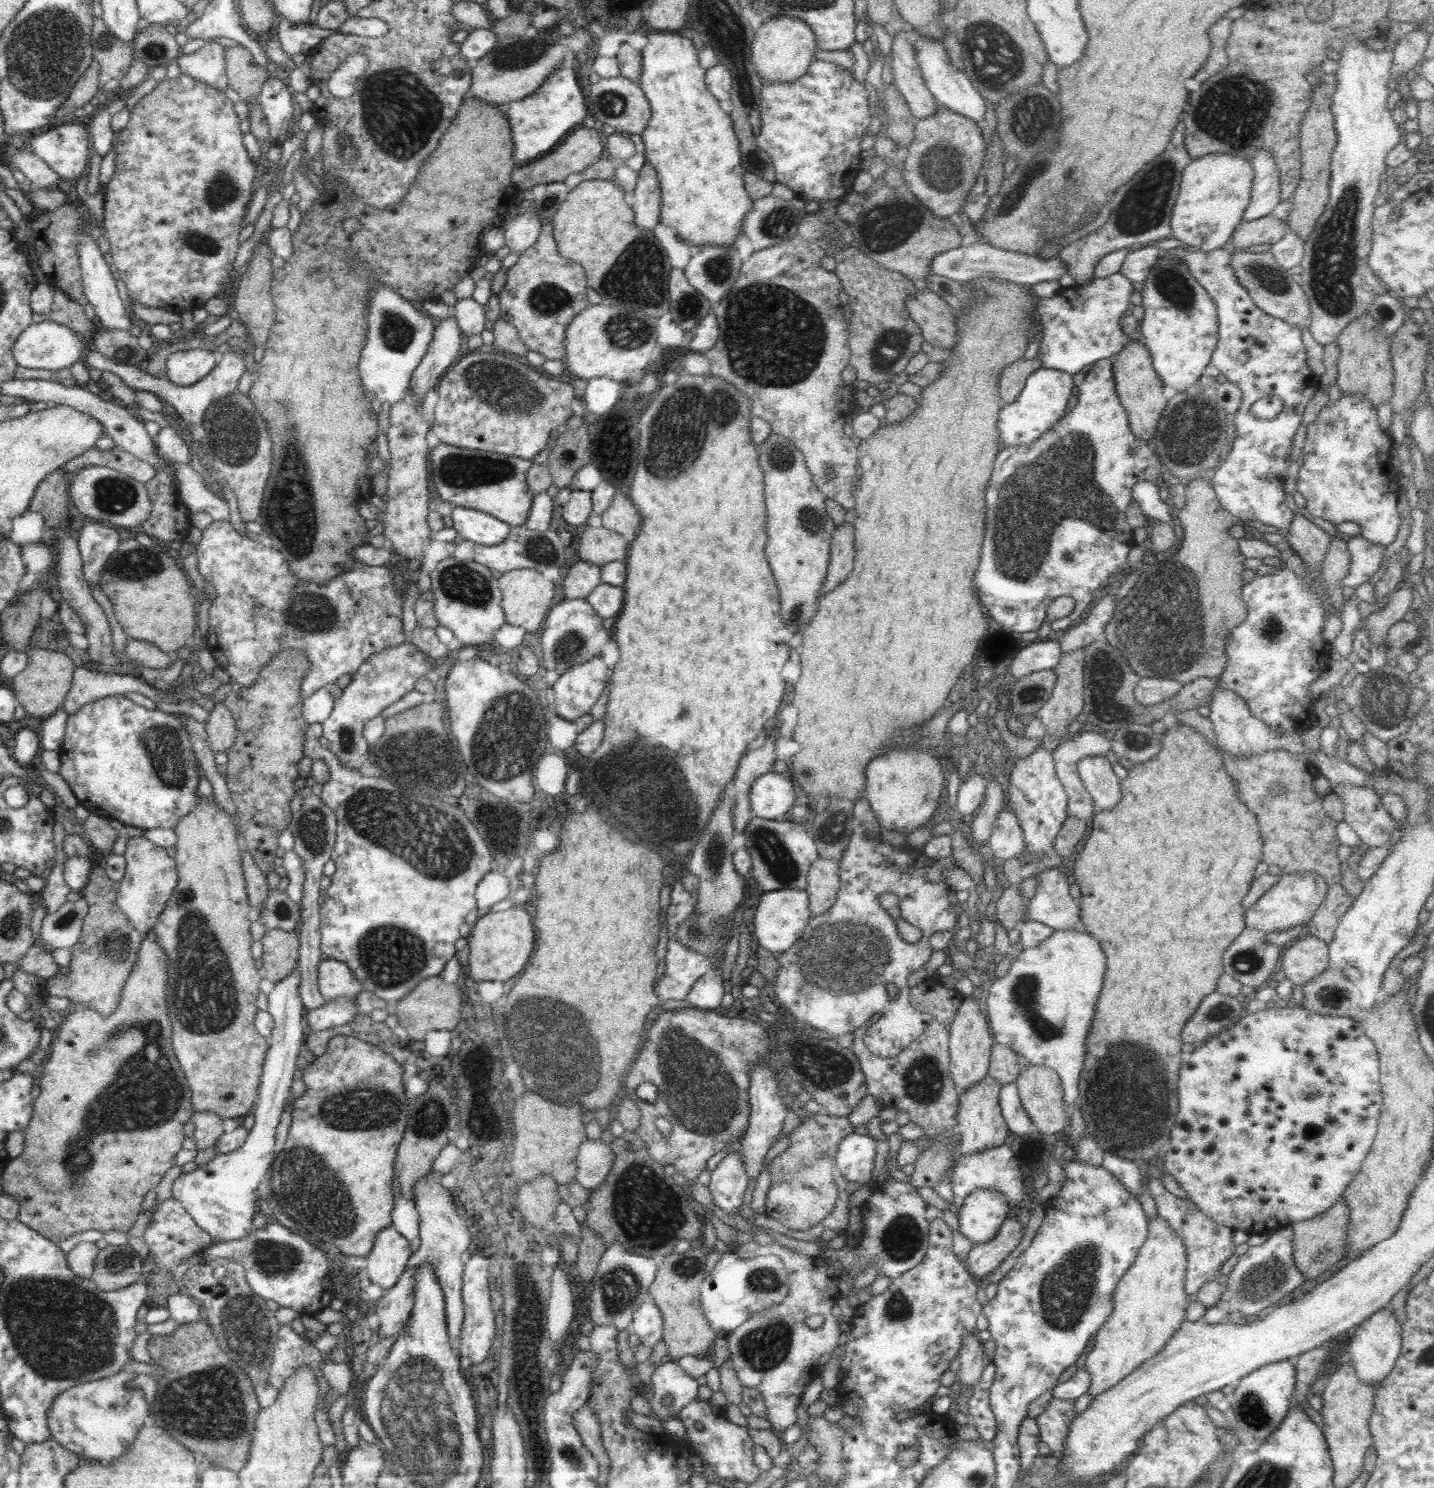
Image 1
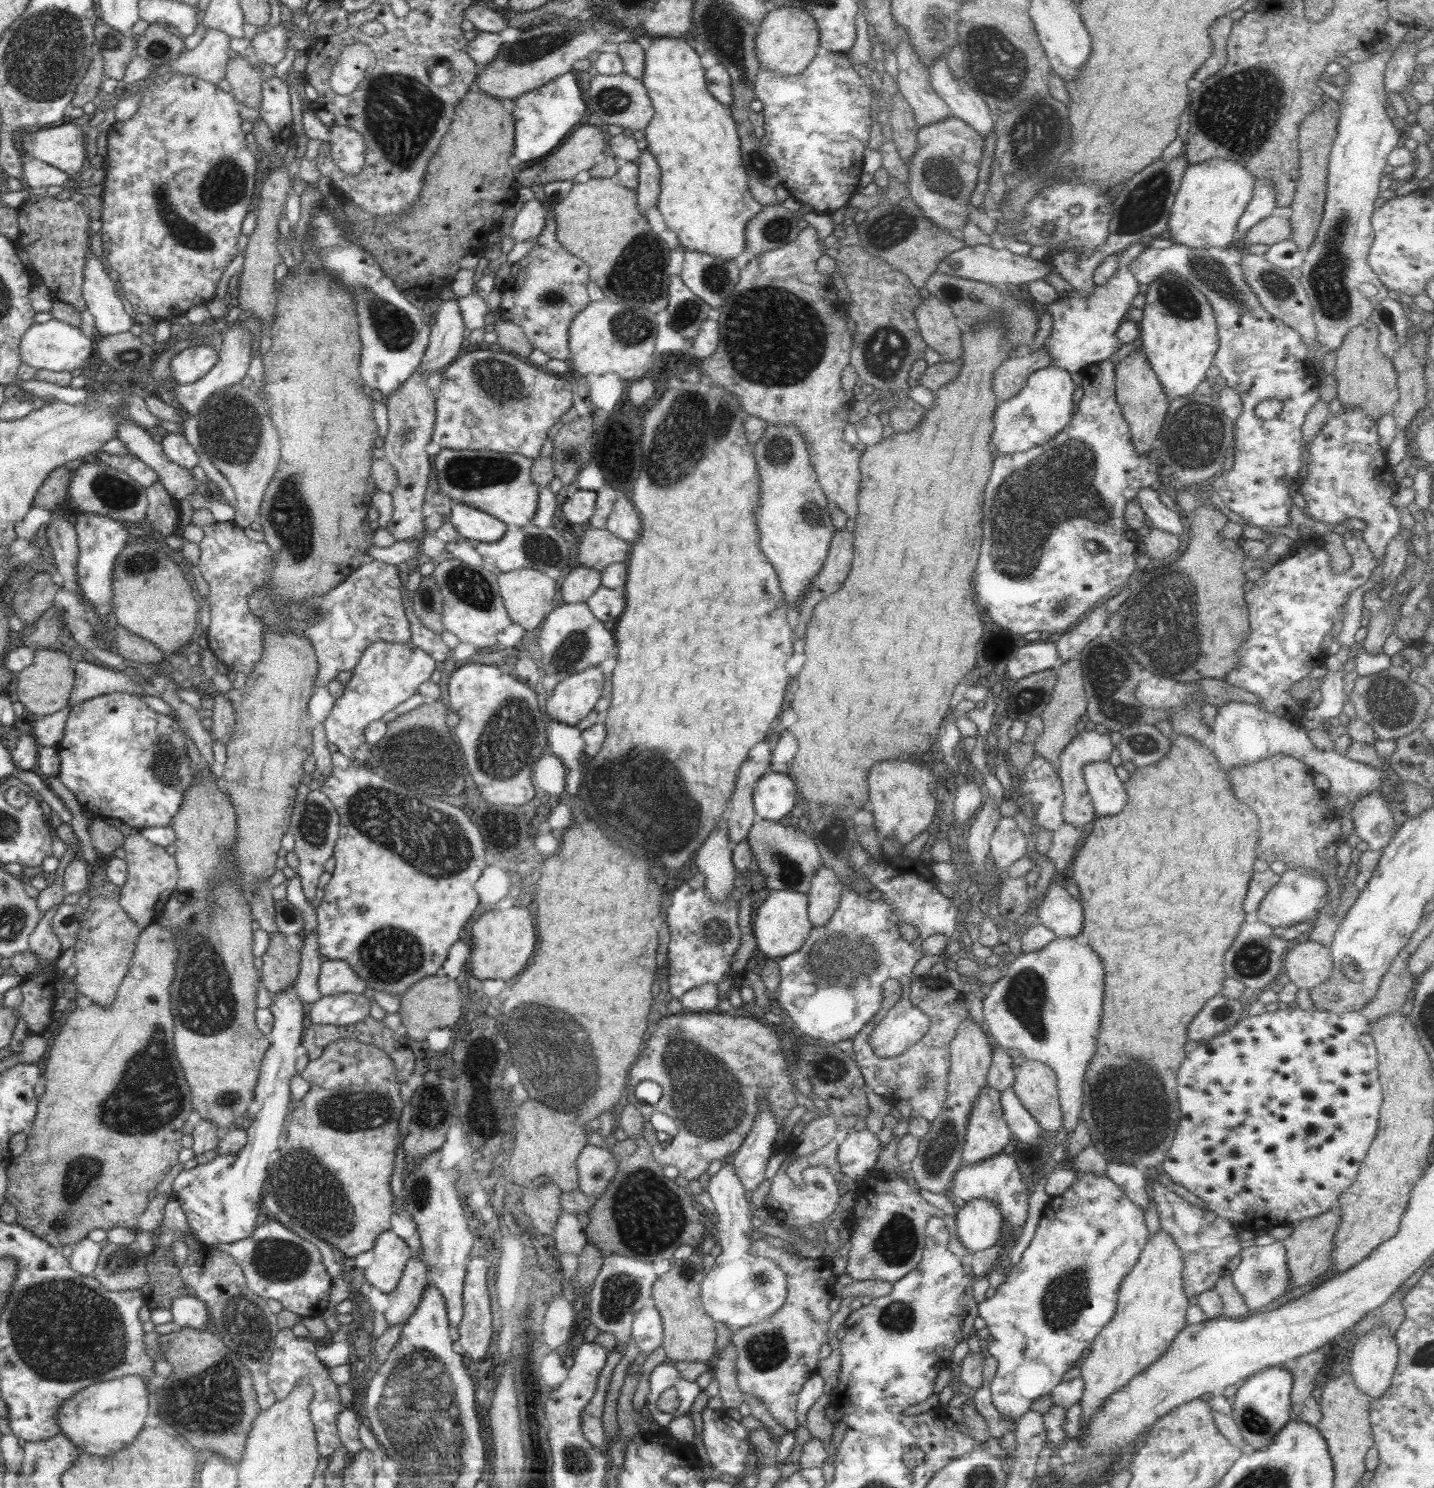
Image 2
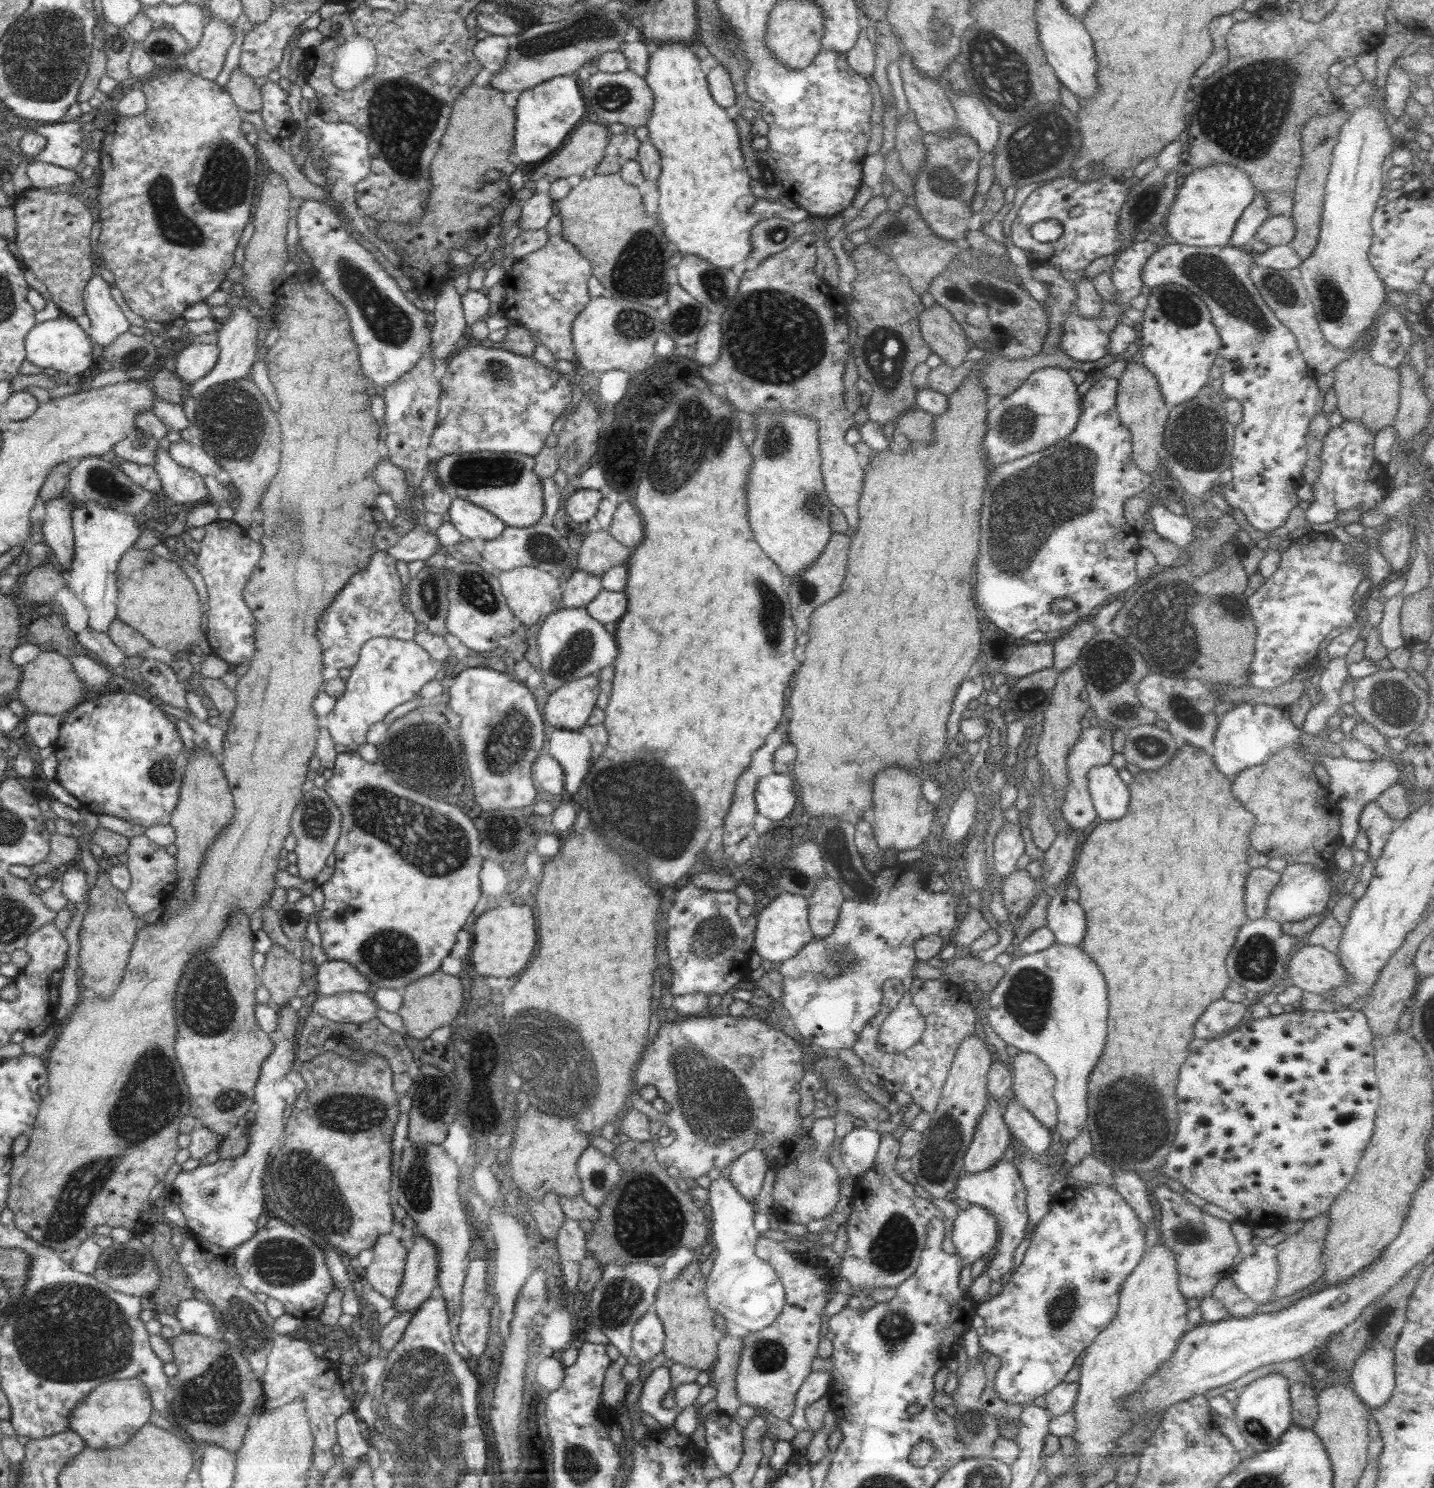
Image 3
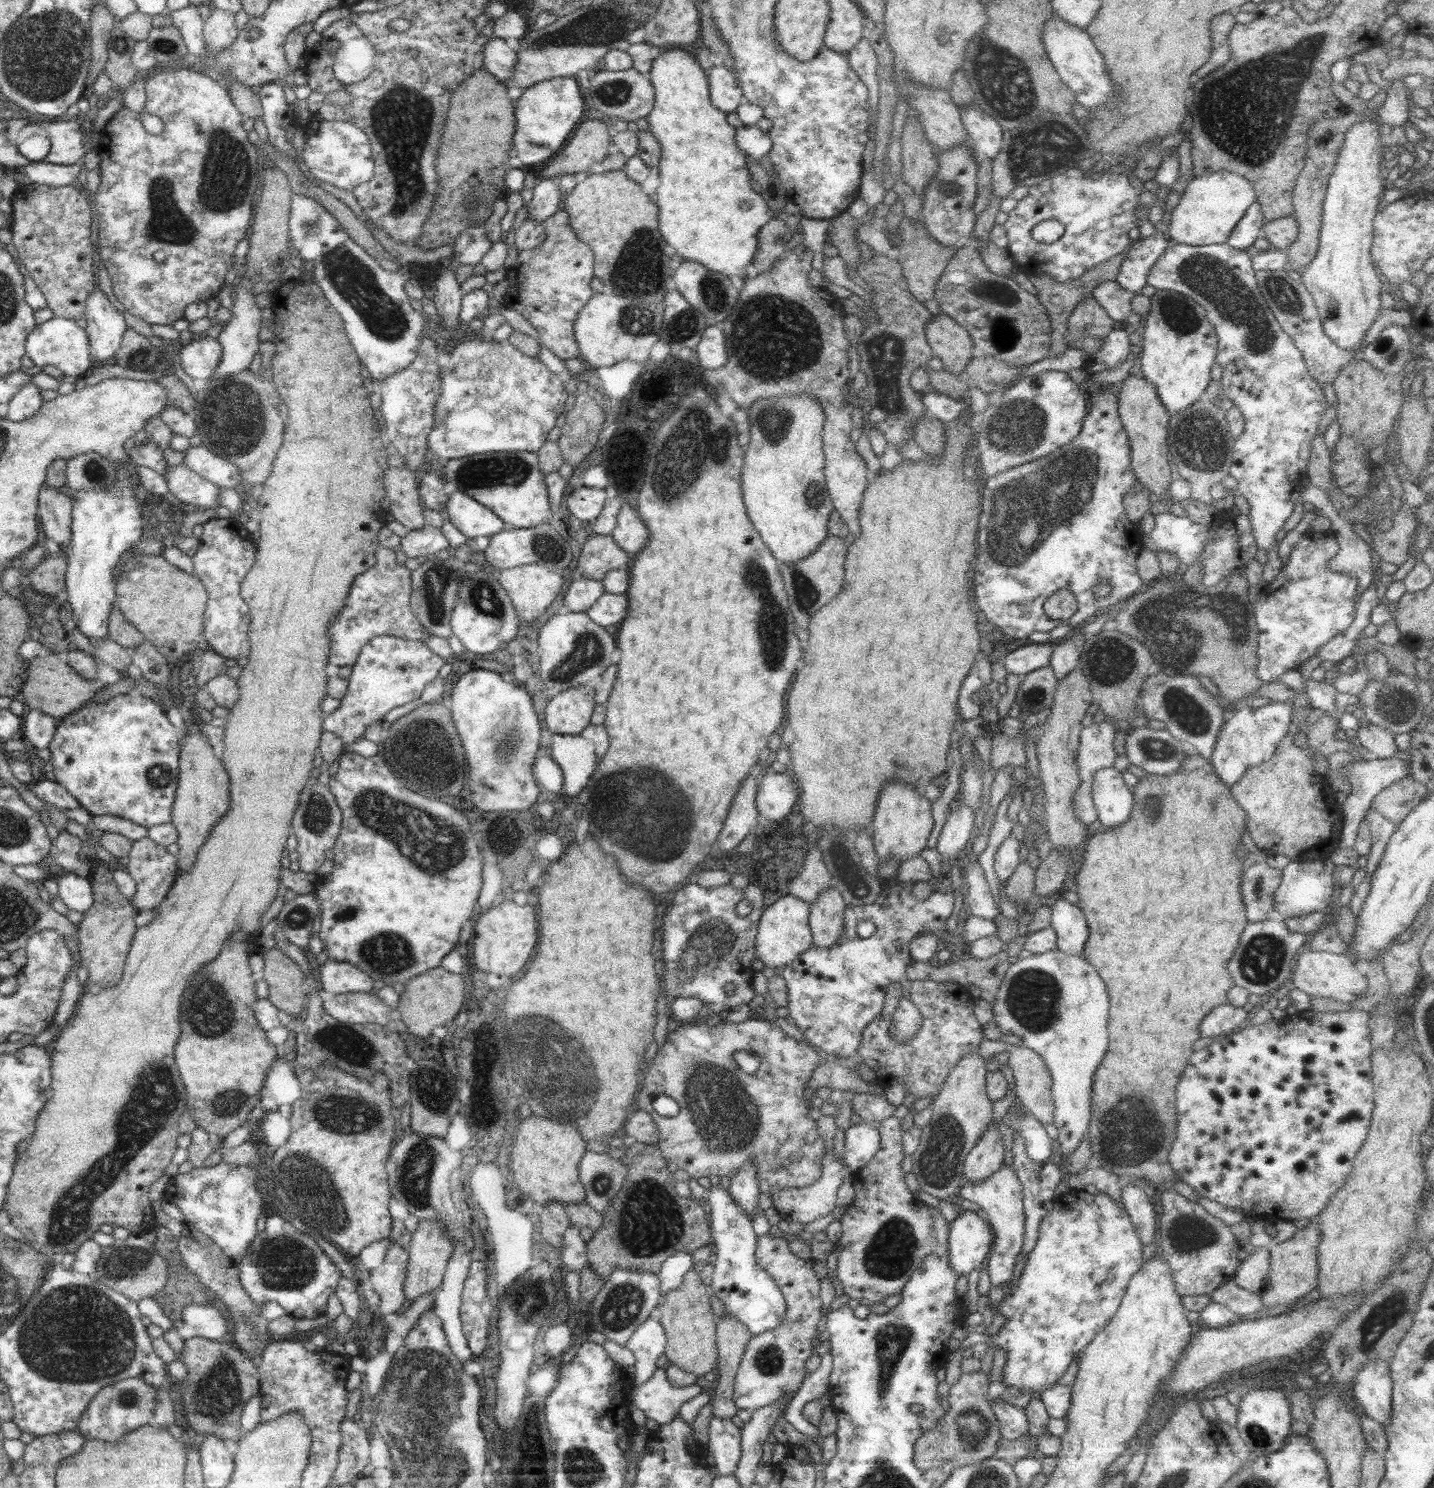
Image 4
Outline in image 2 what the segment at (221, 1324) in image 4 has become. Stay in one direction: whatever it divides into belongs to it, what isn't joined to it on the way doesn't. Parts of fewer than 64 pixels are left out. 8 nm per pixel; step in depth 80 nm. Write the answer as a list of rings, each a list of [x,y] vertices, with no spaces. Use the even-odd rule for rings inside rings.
[[[192,1294],[175,1298],[170,1310],[177,1328],[211,1330],[212,1323],[206,1304]]]

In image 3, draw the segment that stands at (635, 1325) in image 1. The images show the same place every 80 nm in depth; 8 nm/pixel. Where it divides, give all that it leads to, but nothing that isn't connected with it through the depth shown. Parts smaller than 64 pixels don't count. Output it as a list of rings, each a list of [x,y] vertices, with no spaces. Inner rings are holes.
[[[655,1310],[647,1312],[632,1330],[633,1355],[641,1360],[640,1364],[651,1362],[656,1355],[663,1352],[664,1342],[664,1328]]]

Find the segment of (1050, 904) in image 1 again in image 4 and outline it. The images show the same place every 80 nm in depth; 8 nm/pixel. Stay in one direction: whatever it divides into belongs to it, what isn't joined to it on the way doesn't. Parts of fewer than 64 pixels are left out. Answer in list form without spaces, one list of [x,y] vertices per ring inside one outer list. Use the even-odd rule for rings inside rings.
[[[1066,899],[1055,900],[1051,906],[1051,927],[1057,934],[1058,950],[1082,957],[1089,926],[1080,908]]]

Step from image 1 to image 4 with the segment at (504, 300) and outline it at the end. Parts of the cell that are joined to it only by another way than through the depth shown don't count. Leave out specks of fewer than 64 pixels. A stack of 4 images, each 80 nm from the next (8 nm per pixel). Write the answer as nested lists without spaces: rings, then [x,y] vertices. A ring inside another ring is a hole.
[[[560,208],[544,222],[547,237],[530,250],[520,250],[516,262],[506,271],[510,287],[503,303],[514,308],[537,330],[539,342],[566,361],[579,359],[573,326],[581,308],[592,298],[590,280],[594,278],[594,255],[569,226],[569,214]]]

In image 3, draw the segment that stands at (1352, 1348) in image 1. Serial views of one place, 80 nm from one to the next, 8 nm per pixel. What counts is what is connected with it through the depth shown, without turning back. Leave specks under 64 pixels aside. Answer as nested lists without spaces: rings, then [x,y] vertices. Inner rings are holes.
[[[1376,1344],[1376,1348],[1368,1348],[1366,1354],[1362,1354],[1351,1368],[1350,1374],[1346,1374],[1347,1380],[1352,1385],[1355,1394],[1362,1400],[1368,1409],[1377,1409],[1384,1406],[1395,1388],[1394,1354],[1388,1346]]]

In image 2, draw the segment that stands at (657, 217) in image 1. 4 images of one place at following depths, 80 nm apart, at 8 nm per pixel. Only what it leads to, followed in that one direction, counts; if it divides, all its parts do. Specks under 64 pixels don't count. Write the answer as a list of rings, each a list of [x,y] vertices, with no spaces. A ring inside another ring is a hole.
[[[647,148],[642,151],[637,162],[639,168],[639,184],[635,189],[637,205],[641,212],[647,216],[647,210],[655,206],[659,199],[661,170],[656,159]]]

